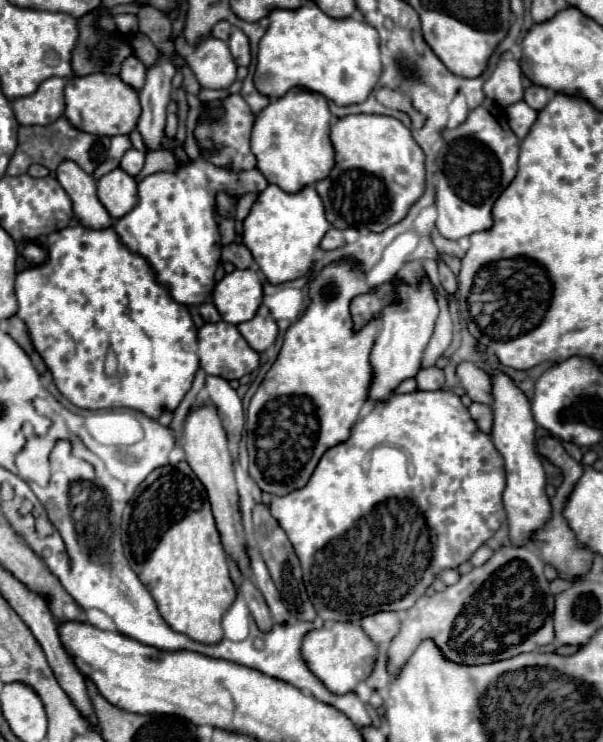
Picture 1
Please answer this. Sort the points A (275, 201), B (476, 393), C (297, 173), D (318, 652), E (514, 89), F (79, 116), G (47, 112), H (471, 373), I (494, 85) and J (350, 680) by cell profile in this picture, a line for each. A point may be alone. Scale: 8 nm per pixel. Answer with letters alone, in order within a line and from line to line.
A
B H
C
D J
E I
F
G

